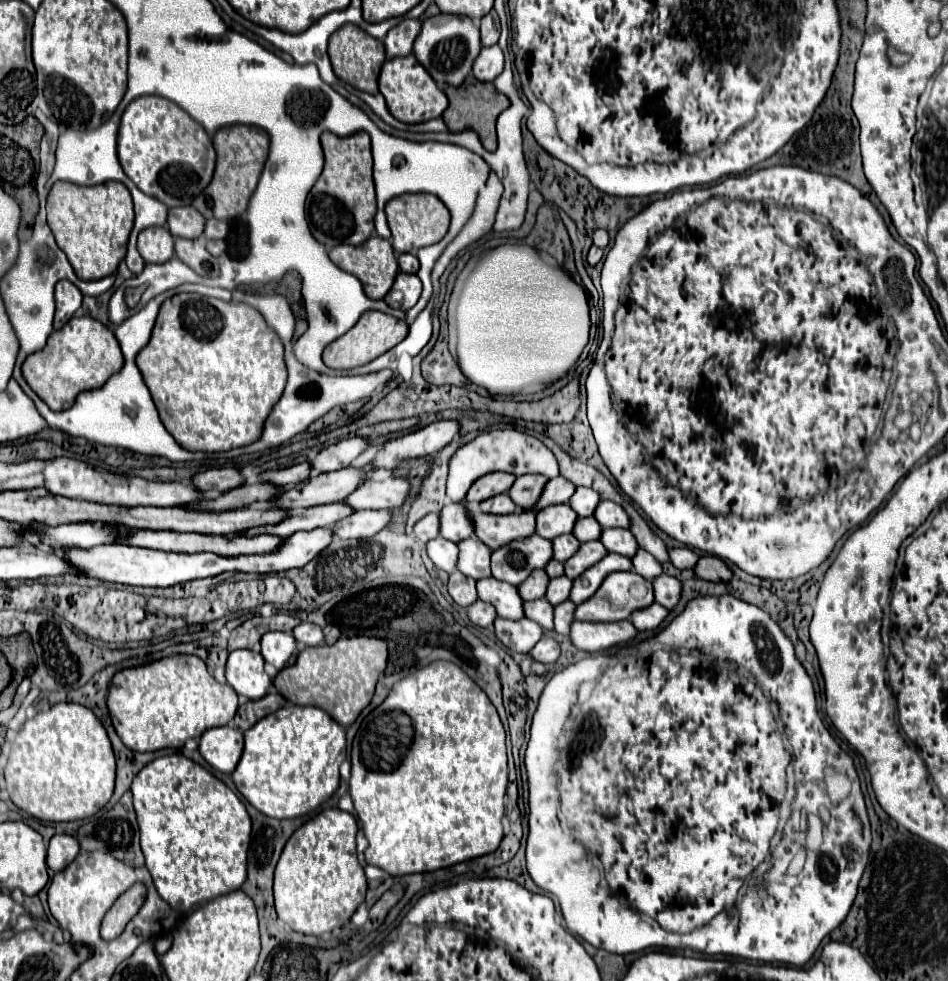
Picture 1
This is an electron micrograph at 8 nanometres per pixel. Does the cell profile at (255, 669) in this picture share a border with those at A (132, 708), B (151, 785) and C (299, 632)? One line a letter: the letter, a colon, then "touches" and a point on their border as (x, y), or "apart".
A: touches (232, 688)
B: apart
C: apart

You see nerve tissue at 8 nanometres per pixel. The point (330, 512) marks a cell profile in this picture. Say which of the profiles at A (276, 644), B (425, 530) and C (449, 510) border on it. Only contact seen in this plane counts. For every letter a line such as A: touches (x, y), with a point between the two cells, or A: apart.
A: apart
B: apart
C: apart

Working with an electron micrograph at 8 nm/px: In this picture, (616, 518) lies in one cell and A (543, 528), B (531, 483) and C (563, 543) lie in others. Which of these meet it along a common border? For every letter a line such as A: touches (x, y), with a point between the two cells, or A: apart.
A: apart
B: apart
C: apart

